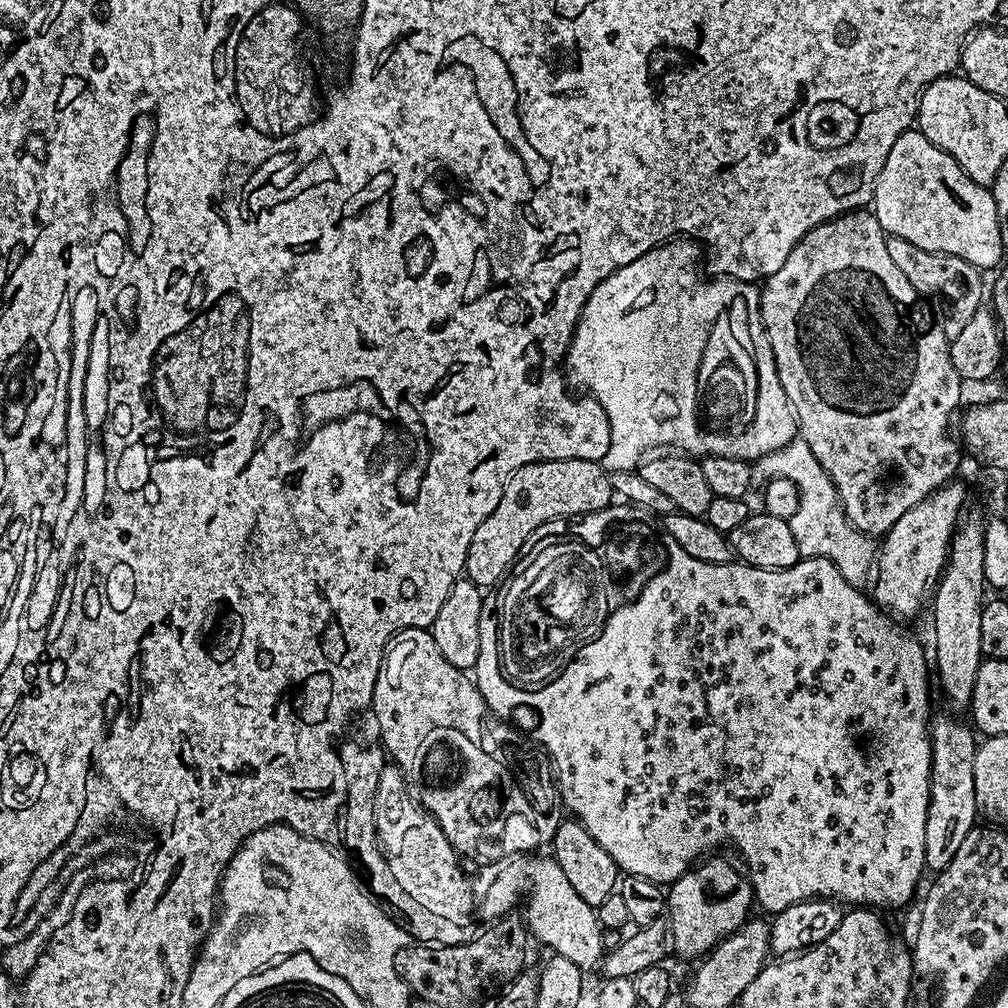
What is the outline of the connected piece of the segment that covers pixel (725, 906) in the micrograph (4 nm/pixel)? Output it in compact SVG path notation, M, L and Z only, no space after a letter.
M714 857L701 859L699 863L689 868L682 878L675 880L666 892L666 923L670 948L673 953L677 952L684 960L694 959L695 961L697 958L707 956L720 941L733 936L750 919L748 907L753 907L754 904L751 879L741 869L740 873L730 861L712 858Z

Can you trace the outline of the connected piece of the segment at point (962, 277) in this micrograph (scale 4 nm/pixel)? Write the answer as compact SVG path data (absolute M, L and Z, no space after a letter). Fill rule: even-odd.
M888 236L888 249L890 258L898 265L898 270L906 274L906 279L914 290L919 292L921 297L928 298L931 292L956 292L952 300L952 309L948 317L943 317L944 333L948 341L958 338L962 334L966 322L976 313L986 300L986 280L982 277L981 269L976 268L970 262L966 262L957 256L922 250L922 246L914 246L914 242L906 242L906 238Z

